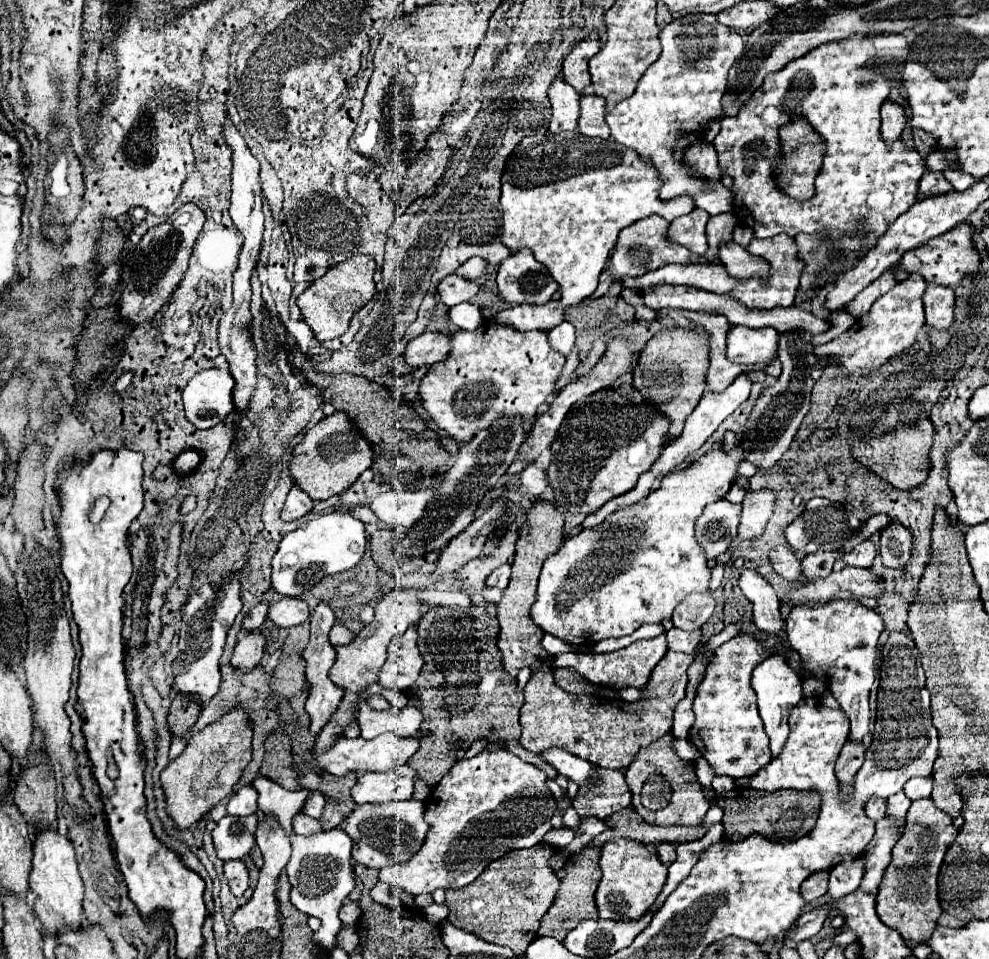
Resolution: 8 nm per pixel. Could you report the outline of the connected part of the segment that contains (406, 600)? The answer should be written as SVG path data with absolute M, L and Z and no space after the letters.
M396 588L392 592L388 592L378 604L376 604L376 616L370 624L364 626L364 630L352 640L352 644L348 646L338 646L336 648L336 662L330 668L330 680L338 686L342 686L346 690L346 696L340 704L340 708L336 710L336 714L330 718L330 722L322 728L322 732L318 734L316 740L316 750L326 750L336 734L342 734L344 728L352 722L352 704L360 698L360 692L376 682L376 674L382 668L384 660L386 660L386 648L390 644L392 638L400 636L410 624L420 620L420 600L416 596L416 590L410 588Z

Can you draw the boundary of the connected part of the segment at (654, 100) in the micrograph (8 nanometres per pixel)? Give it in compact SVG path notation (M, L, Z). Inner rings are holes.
M686 14L660 32L662 52L658 60L642 74L630 98L618 102L606 114L612 138L642 154L650 160L662 182L660 198L670 200L688 194L696 208L706 210L710 216L732 212L732 192L722 180L692 176L684 162L686 150L702 142L704 128L722 118L722 96L726 92L728 70L744 50L742 36L736 30L722 26L716 14Z

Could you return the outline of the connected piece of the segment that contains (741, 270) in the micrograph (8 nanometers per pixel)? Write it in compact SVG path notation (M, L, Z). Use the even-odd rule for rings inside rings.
M736 242L720 246L720 262L726 266L726 272L738 280L758 278L760 282L768 282L770 278L770 264Z

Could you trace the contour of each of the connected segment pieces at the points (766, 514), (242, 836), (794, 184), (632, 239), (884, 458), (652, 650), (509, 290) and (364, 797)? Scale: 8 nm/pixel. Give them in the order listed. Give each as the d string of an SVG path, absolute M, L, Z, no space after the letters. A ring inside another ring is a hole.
M768 488L748 490L748 494L742 502L742 516L740 516L740 524L738 524L738 536L730 544L728 552L733 553L738 548L738 544L742 544L746 540L754 540L754 538L764 534L764 528L766 528L766 524L772 516L772 510L774 510L774 498L776 498L776 494Z
M224 816L216 830L212 832L214 848L220 860L242 860L250 854L254 846L254 832L258 828L258 818L252 816Z
M794 120L780 128L780 138L782 138L782 158L784 160L778 166L778 170L774 170L776 184L792 198L798 198L798 200L812 198L814 196L814 178L820 170L822 156L824 156L824 148L818 142L820 140L818 134L804 120Z
M648 216L648 218L642 218L630 226L626 226L620 232L614 252L610 256L610 262L602 274L602 284L606 282L606 288L608 288L610 282L614 282L614 278L622 276L622 274L640 276L650 270L658 270L666 264L672 264L672 262L690 264L690 250L668 240L668 222L662 216ZM640 264L642 264L642 268L640 268Z
M920 416L914 424L898 424L894 430L884 432L884 434L854 438L850 444L850 452L858 464L876 472L892 486L910 490L910 488L922 484L928 476L928 470L930 470L928 452L930 452L932 436L934 436L932 422L926 416Z
M664 634L650 638L650 640L638 640L622 650L610 652L610 654L582 654L582 652L564 652L560 656L554 658L554 666L562 668L562 666L572 666L578 674L582 674L588 682L598 684L598 686L606 686L606 688L614 688L614 690L624 690L624 688L638 688L642 690L646 686L646 680L650 680L650 674L654 670L654 666L664 658L666 654L666 638Z
M518 250L506 258L496 276L498 292L508 304L548 304L558 284L550 272L534 260L530 250Z
M408 764L396 766L390 772L366 772L356 780L352 798L356 804L410 800L414 792L414 774L416 772Z

